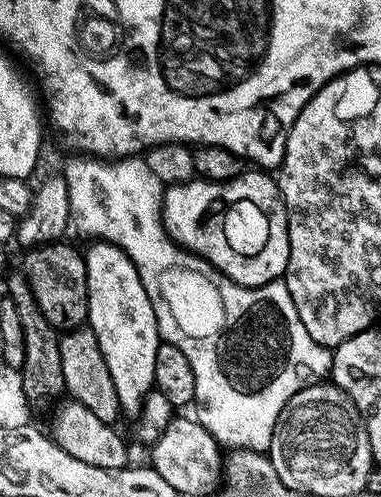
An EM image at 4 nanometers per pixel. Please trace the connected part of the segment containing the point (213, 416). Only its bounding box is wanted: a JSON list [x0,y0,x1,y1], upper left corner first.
[63,154,333,452]

